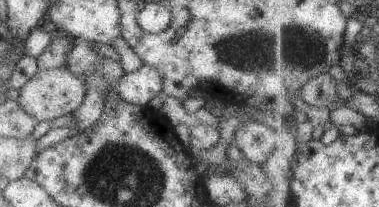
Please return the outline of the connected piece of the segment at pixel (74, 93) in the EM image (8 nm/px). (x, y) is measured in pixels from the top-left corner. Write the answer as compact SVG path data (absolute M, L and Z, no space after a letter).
M65 65L56 69L38 71L19 89L18 105L38 122L51 121L62 115L73 114L82 106L86 90L84 81L79 76L73 76Z

